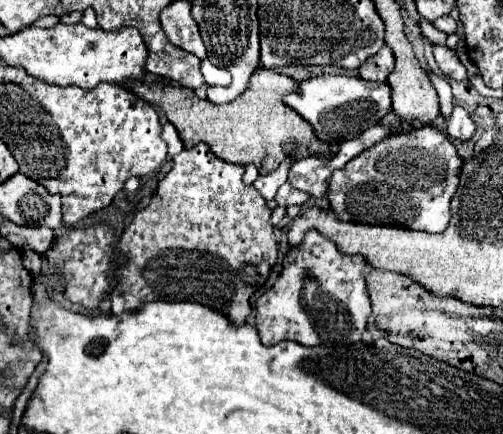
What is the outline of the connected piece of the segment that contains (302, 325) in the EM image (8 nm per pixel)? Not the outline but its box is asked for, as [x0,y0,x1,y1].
[257,230,371,346]

